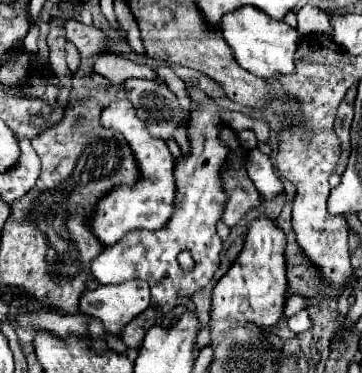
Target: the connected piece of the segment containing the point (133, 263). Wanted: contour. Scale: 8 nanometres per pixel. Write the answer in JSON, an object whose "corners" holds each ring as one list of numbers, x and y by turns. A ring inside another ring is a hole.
{"corners":[[195,104,195,116,189,124,189,142,191,154,181,156,175,168,175,184,177,184,177,212,173,220,161,230,149,232,133,232,133,236,125,236,125,242,107,246,101,256,91,262,91,272,99,284,121,284,133,278,147,280,151,286,151,302,161,308,161,314,167,314,171,308,179,304,177,292,191,296,201,290,219,264,219,254,223,248,221,238,215,232,215,224,221,220,223,208,223,192,219,182,221,164,227,158,227,148,219,142,219,126,223,120,215,116,217,106,211,104],[181,250,189,250,195,260,195,270,183,274,177,264,177,254]]}

